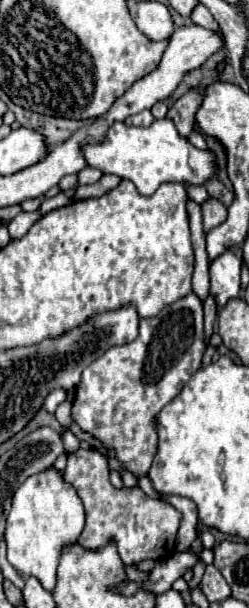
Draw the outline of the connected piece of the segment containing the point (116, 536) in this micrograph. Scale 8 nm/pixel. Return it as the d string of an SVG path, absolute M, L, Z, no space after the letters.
M90 448L68 454L64 480L74 486L84 504L86 526L78 540L82 548L100 550L114 540L118 554L126 566L132 566L146 558L164 560L176 552L176 532L182 514L170 504L148 498L140 488L118 490L116 486L112 486L108 458L102 452Z

